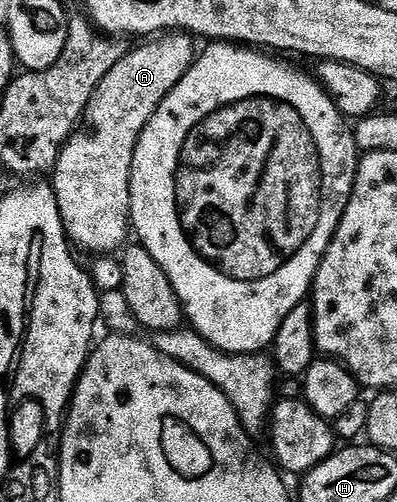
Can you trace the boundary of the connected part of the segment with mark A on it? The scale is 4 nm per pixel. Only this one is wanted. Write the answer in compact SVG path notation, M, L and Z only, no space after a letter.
M163 33L148 38L140 42L143 43L140 47L132 46L127 55L121 57L121 61L117 61L117 65L113 65L113 69L106 71L99 79L99 87L87 106L85 125L80 126L63 146L53 172L53 186L63 228L67 231L68 240L76 248L84 247L87 251L96 251L96 256L103 257L115 253L115 250L118 252L128 242L127 231L129 235L131 227L131 170L135 150L145 125L149 125L161 101L165 101L177 81L181 81L181 77L185 77L185 73L189 73L195 63L197 47L195 51L194 42L196 40L187 33Z

